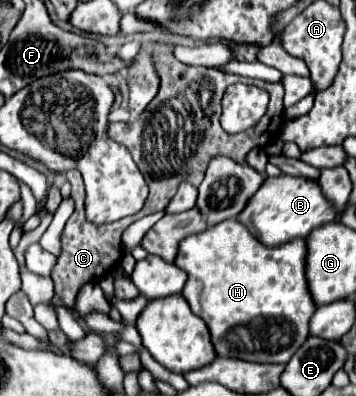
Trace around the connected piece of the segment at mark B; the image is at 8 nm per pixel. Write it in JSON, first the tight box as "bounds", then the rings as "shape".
{"bounds":[236,174,336,246],"shape":[[[282,174],[278,177],[267,177],[250,204],[246,204],[246,210],[242,210],[236,220],[242,222],[264,246],[280,246],[294,238],[306,238],[314,228],[332,222],[334,216],[336,210],[324,198],[318,182]]]}

